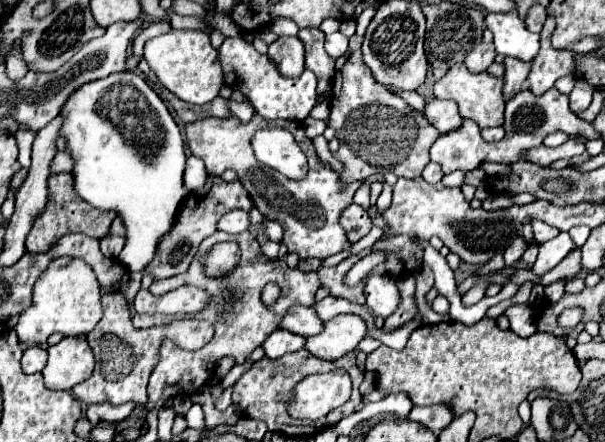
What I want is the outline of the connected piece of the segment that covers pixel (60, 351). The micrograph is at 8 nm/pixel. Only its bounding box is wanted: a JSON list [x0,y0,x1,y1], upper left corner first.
[41,336,95,390]

